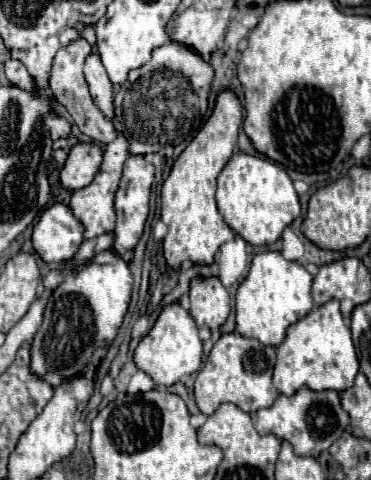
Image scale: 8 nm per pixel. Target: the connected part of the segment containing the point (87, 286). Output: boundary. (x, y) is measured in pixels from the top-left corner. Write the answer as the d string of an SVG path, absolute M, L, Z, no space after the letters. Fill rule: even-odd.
M104 250L86 262L80 270L74 270L66 280L52 292L52 298L44 312L44 322L32 340L32 372L40 374L50 386L90 372L98 368L100 360L106 356L122 318L130 304L132 294L132 272L128 264L114 254L114 250ZM88 306L92 310L92 320L88 320Z

